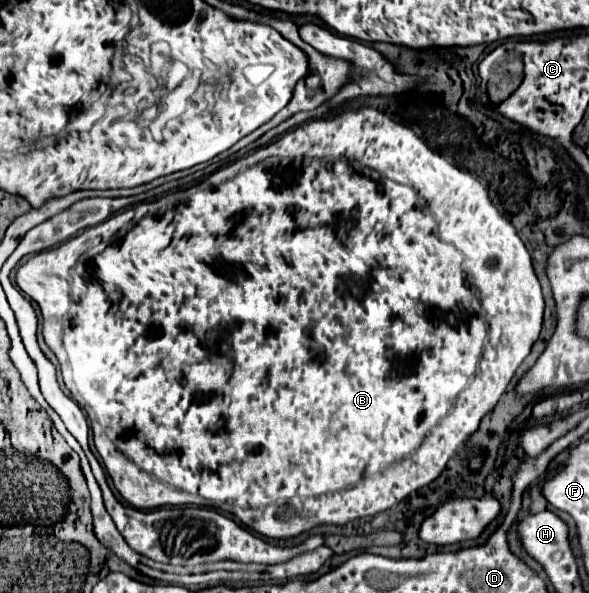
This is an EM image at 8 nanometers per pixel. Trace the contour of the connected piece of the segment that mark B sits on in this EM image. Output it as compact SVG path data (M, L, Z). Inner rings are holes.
M373 108L345 110L343 114L329 118L329 120L311 120L311 122L297 126L297 130L283 134L279 140L253 152L251 156L241 158L235 164L219 170L219 174L213 174L211 178L207 178L199 186L167 194L155 202L143 202L143 204L137 204L133 208L127 208L127 210L111 216L107 222L101 222L93 228L87 228L83 234L73 236L51 250L45 250L45 252L31 256L25 264L19 266L17 284L27 296L31 296L39 304L41 314L43 314L43 336L45 336L47 346L59 358L65 386L69 388L73 400L86 413L93 431L95 448L101 454L101 460L103 460L115 488L131 506L135 506L139 510L153 510L159 506L179 506L179 504L209 506L209 508L219 509L220 512L235 515L242 524L255 530L255 532L259 532L261 536L287 540L287 538L293 538L301 532L311 530L317 524L345 524L345 522L355 520L355 518L373 516L377 512L383 512L383 510L395 506L411 492L431 484L443 472L447 460L469 438L469 434L473 434L477 430L479 420L495 408L497 400L501 398L507 384L511 382L515 370L527 358L527 354L531 352L531 346L539 338L543 310L545 310L541 284L533 272L531 256L525 250L525 244L521 242L515 226L511 224L511 220L507 220L493 206L493 202L487 194L487 188L475 176L457 168L451 159L441 155L436 150L433 152L425 143L423 138L417 137L410 126L393 122L389 116L385 116ZM389 178L401 178L403 184L393 182Z

